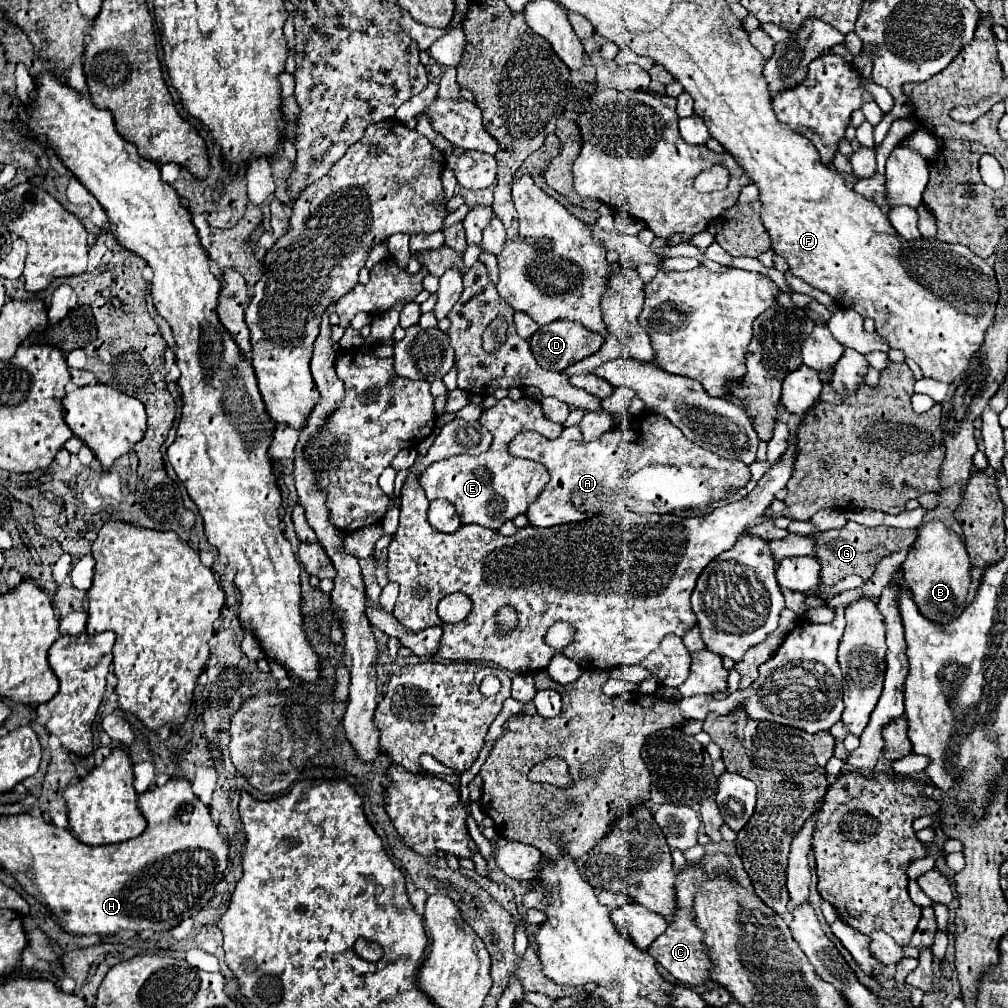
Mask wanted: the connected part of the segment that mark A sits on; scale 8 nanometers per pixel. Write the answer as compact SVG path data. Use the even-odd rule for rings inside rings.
M645 413L645 419L621 423L589 443L583 443L579 425L565 427L553 441L525 431L509 443L509 452L545 465L551 475L539 499L527 509L529 523L535 527L553 527L623 511L663 515L677 509L705 509L713 501L733 497L749 481L749 467L743 461L719 457L687 441L673 423L657 413Z

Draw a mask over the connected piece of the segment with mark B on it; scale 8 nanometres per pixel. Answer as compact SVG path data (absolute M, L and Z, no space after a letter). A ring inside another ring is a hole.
M931 521L921 527L919 537L907 555L907 561L901 567L905 573L905 585L911 591L921 615L933 623L947 625L963 613L971 585L971 561L963 539L955 535L945 523Z

